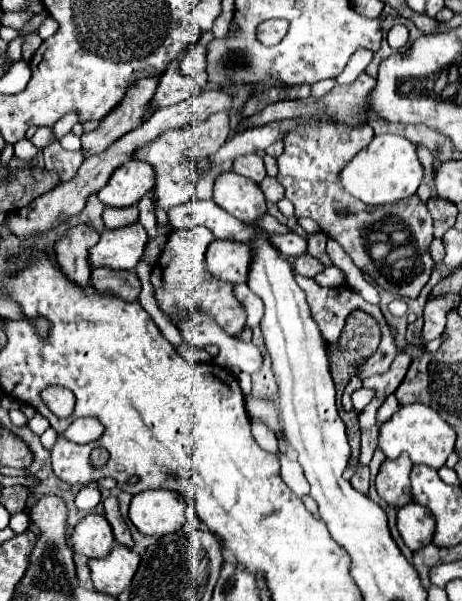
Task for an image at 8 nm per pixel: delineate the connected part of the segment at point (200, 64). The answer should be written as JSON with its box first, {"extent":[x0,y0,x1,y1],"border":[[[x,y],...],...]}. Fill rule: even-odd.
{"extent":[179,33,213,86],"border":[[[203,33],[201,35],[199,43],[195,47],[191,47],[191,51],[187,51],[187,55],[181,59],[179,75],[183,75],[183,77],[197,77],[197,82],[201,86],[207,83],[205,47],[207,47],[207,41],[211,41],[211,39],[213,39],[211,33]]]}

